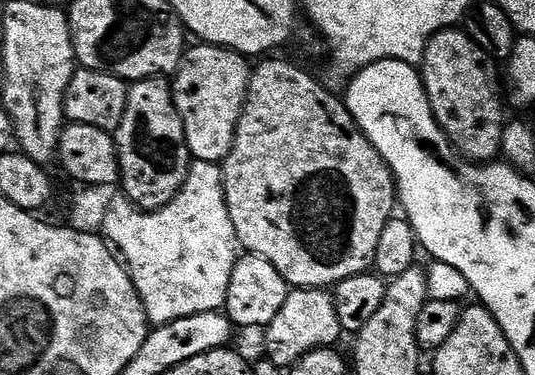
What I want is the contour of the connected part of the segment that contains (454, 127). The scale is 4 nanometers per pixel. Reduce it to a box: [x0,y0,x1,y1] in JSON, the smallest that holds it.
[421,27,503,163]

